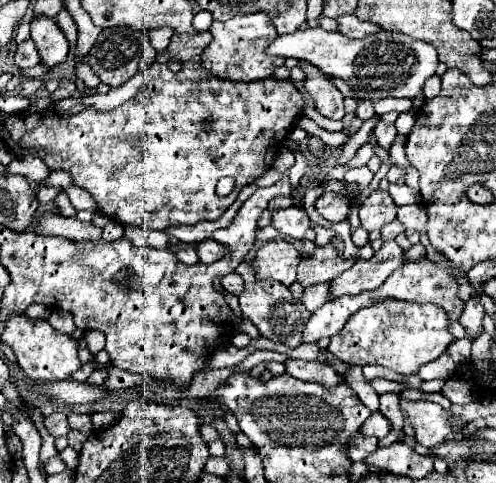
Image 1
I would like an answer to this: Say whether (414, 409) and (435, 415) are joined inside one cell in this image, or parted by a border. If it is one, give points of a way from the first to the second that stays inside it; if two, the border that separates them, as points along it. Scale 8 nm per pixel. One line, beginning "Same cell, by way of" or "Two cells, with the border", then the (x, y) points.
Same cell, by way of (425, 418)

